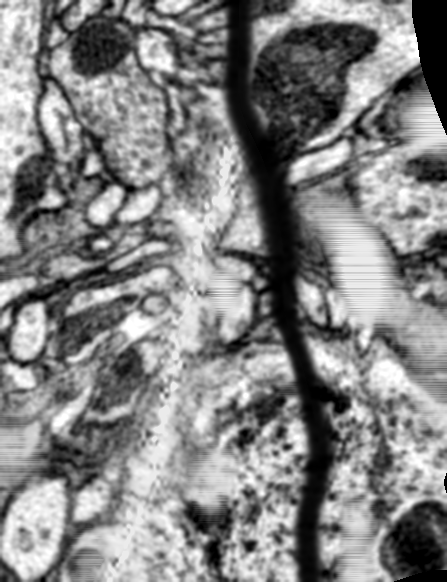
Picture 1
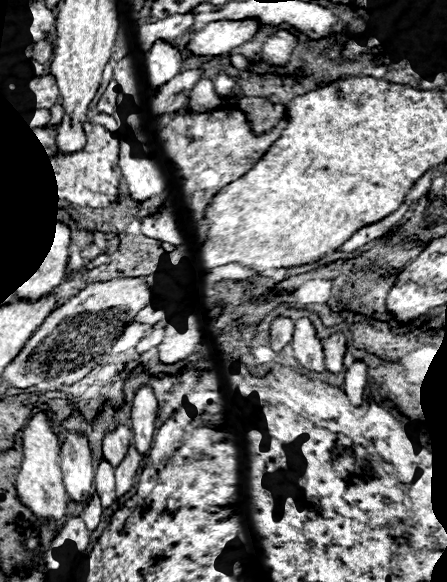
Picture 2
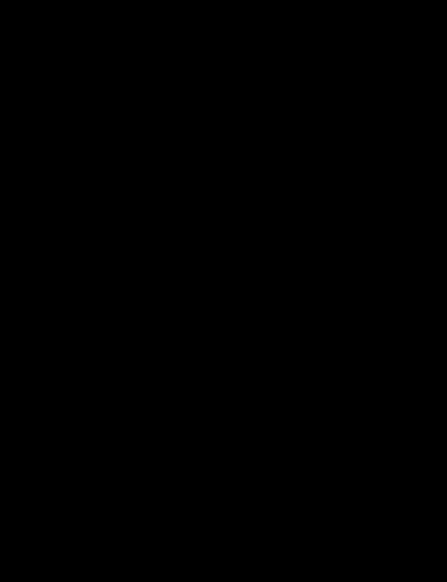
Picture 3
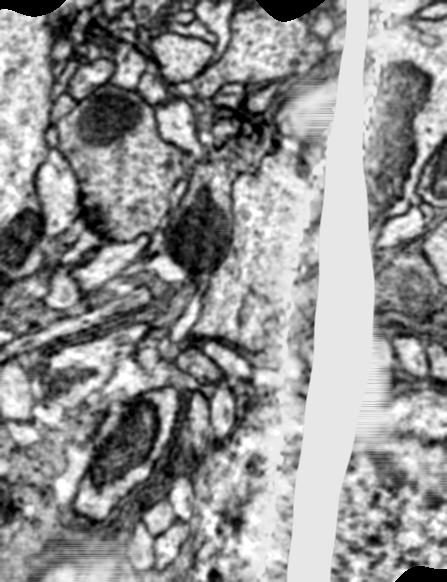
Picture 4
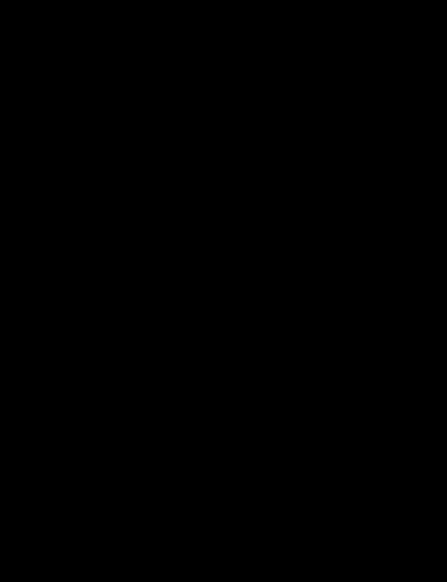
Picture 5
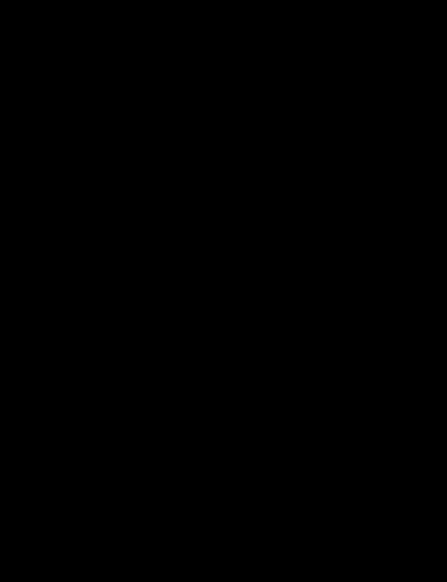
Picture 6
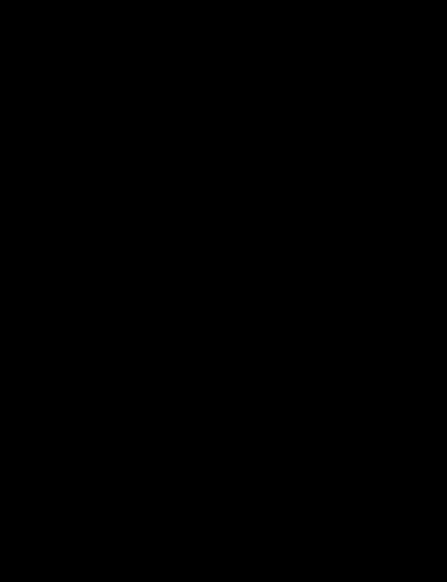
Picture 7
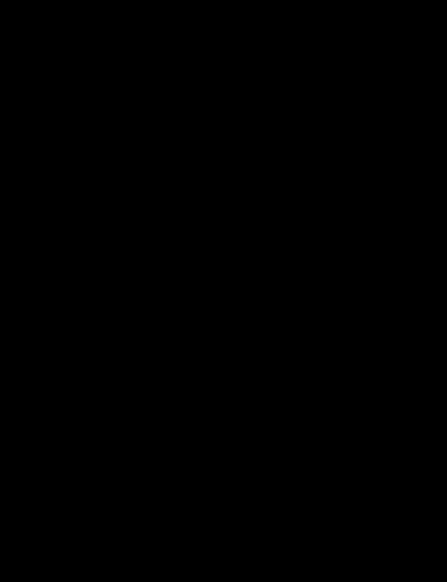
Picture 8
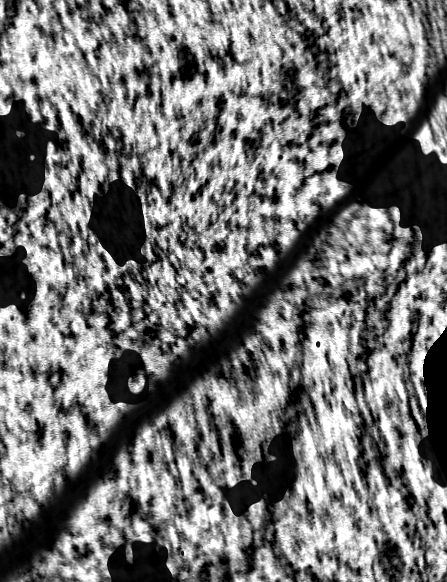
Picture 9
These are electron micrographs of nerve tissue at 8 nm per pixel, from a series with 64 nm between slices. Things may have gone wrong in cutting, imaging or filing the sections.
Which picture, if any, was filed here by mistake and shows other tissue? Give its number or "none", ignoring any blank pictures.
9

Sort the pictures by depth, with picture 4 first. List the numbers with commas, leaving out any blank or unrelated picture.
4, 1, 2

